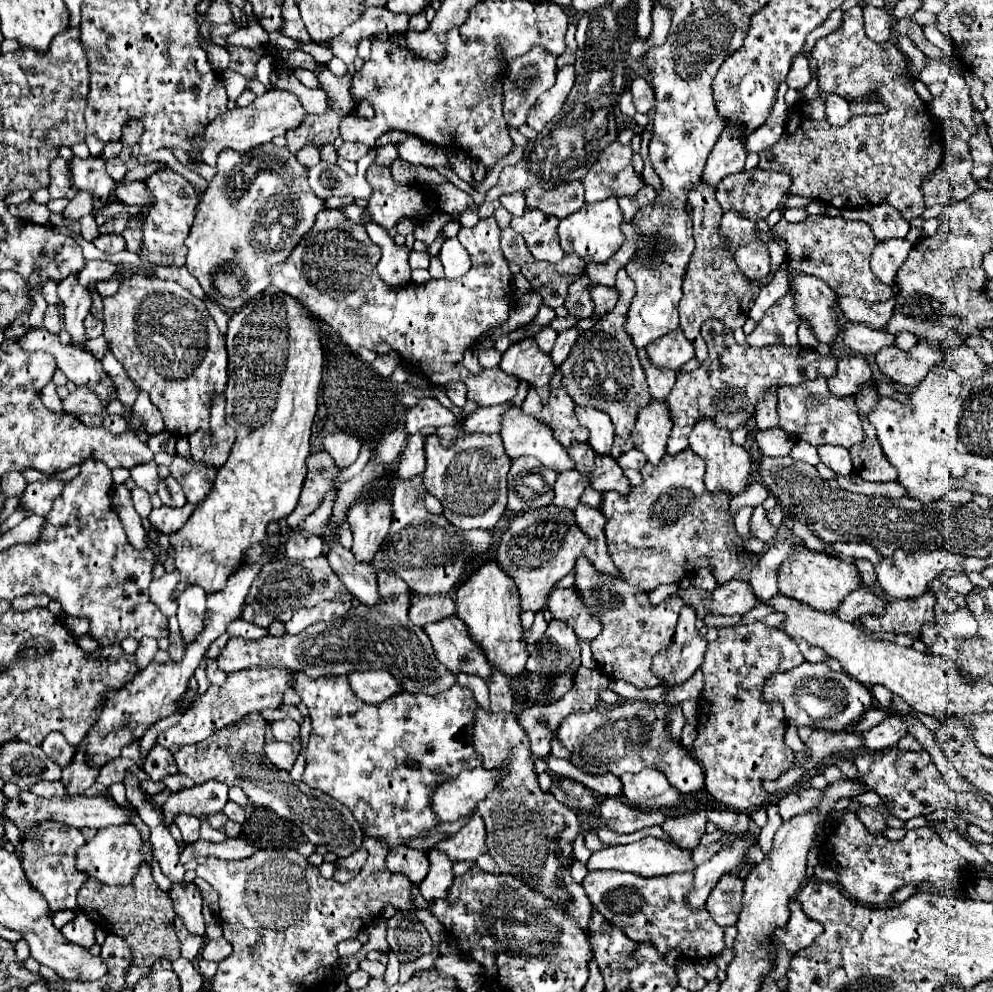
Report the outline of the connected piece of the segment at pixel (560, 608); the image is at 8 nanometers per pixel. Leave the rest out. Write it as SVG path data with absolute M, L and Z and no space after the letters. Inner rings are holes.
M575 586L555 588L547 600L547 608L551 610L555 620L563 620L565 624L569 624L579 638L593 640L603 628L599 620L595 620L587 612L587 606L583 604L579 592L575 592Z

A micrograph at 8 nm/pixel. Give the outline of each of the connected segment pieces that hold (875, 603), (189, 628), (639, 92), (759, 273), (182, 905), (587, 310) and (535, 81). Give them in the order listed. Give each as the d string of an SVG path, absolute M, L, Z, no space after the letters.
M859 588L843 600L841 608L837 610L837 616L845 622L859 622L859 618L867 616L867 614L879 616L879 612L883 612L883 608L887 608L885 596L875 594L869 588Z
M187 586L179 594L179 626L181 626L181 636L185 642L191 642L201 630L203 630L203 614L205 614L205 598L207 592L199 586Z
M635 78L631 82L631 94L633 94L633 102L637 112L647 114L653 106L655 106L655 94L651 84L645 78Z
M725 212L721 220L721 234L725 246L735 254L739 272L747 276L749 284L761 284L769 276L769 252L767 246L757 238L755 224L737 212Z
M173 884L169 894L171 894L171 900L173 900L175 914L183 920L189 934L205 938L205 920L203 920L203 914L201 914L203 900L201 900L199 888L197 886L177 886L177 884Z
M583 276L571 284L567 300L563 304L571 316L589 318L593 314L593 300L589 298L589 292L587 292L587 286L591 286L591 284L593 282L587 276Z
M531 48L525 56L519 56L511 66L507 68L505 80L503 80L503 90L505 90L505 100L503 100L503 114L505 120L511 128L519 128L527 120L527 112L535 106L537 98L555 84L555 56L545 52L543 48Z

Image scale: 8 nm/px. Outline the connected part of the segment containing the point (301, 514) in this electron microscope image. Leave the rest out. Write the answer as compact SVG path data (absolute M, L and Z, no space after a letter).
M327 452L311 454L307 460L307 478L305 488L301 492L297 508L285 518L289 526L297 526L307 514L311 514L323 500L323 494L333 488L333 478L341 470L333 464L331 456Z

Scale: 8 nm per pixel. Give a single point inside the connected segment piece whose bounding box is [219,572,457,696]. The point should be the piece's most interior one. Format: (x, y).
(382, 637)

